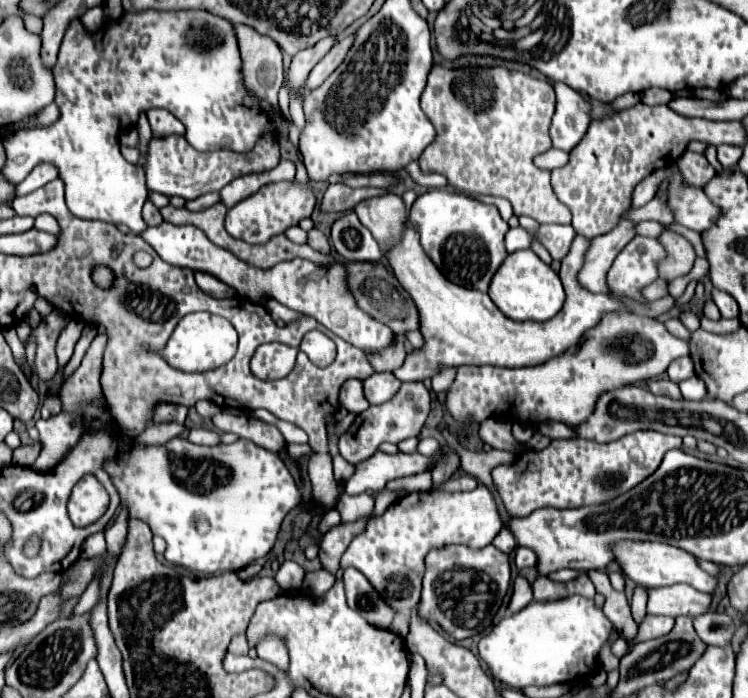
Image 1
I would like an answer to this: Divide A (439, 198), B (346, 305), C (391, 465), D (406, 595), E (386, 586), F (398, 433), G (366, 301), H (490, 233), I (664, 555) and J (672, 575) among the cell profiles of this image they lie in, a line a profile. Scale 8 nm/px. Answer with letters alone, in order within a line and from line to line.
A H
B
C
D E
F
G
I J

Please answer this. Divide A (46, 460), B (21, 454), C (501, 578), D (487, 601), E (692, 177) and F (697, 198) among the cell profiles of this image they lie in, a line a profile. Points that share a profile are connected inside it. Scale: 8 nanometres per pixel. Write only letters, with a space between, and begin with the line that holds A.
A
B
C D
E
F

